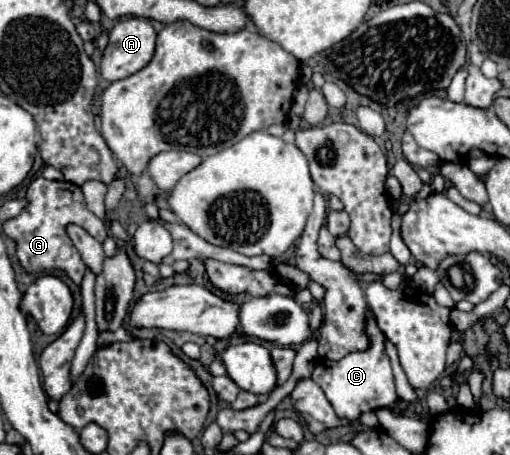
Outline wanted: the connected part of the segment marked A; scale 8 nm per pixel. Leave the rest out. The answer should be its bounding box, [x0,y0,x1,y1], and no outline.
[100,16,156,82]

